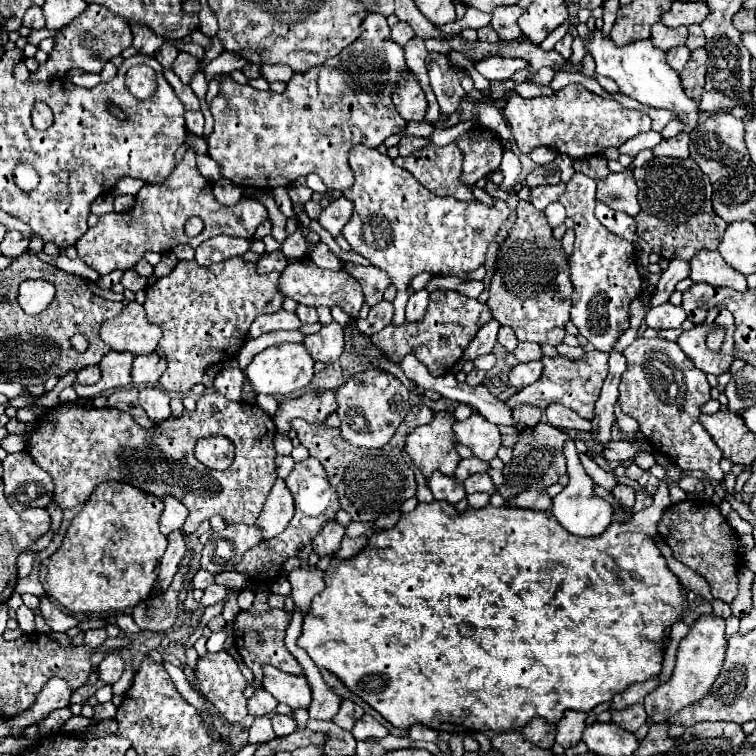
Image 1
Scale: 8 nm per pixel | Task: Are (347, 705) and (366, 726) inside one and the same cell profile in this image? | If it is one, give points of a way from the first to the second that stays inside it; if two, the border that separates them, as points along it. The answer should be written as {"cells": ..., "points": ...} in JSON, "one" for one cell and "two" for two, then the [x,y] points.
{"cells":"two","points":[[351,731],[356,725],[356,722],[359,719],[361,719],[365,713]]}

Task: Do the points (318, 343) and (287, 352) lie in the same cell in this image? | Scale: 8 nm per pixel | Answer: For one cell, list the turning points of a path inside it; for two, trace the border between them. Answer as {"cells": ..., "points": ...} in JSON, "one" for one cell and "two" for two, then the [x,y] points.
{"cells":"two","points":[[302,342],[304,344],[304,347],[307,347],[308,353],[312,356],[312,359],[314,359],[315,362]]}

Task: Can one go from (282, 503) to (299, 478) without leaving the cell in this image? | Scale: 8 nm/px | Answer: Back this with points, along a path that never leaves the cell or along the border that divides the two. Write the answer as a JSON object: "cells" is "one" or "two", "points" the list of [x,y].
{"cells":"two","points":[[263,540],[272,539],[272,537],[283,533],[294,516],[294,498],[290,489],[288,489],[285,479]]}

